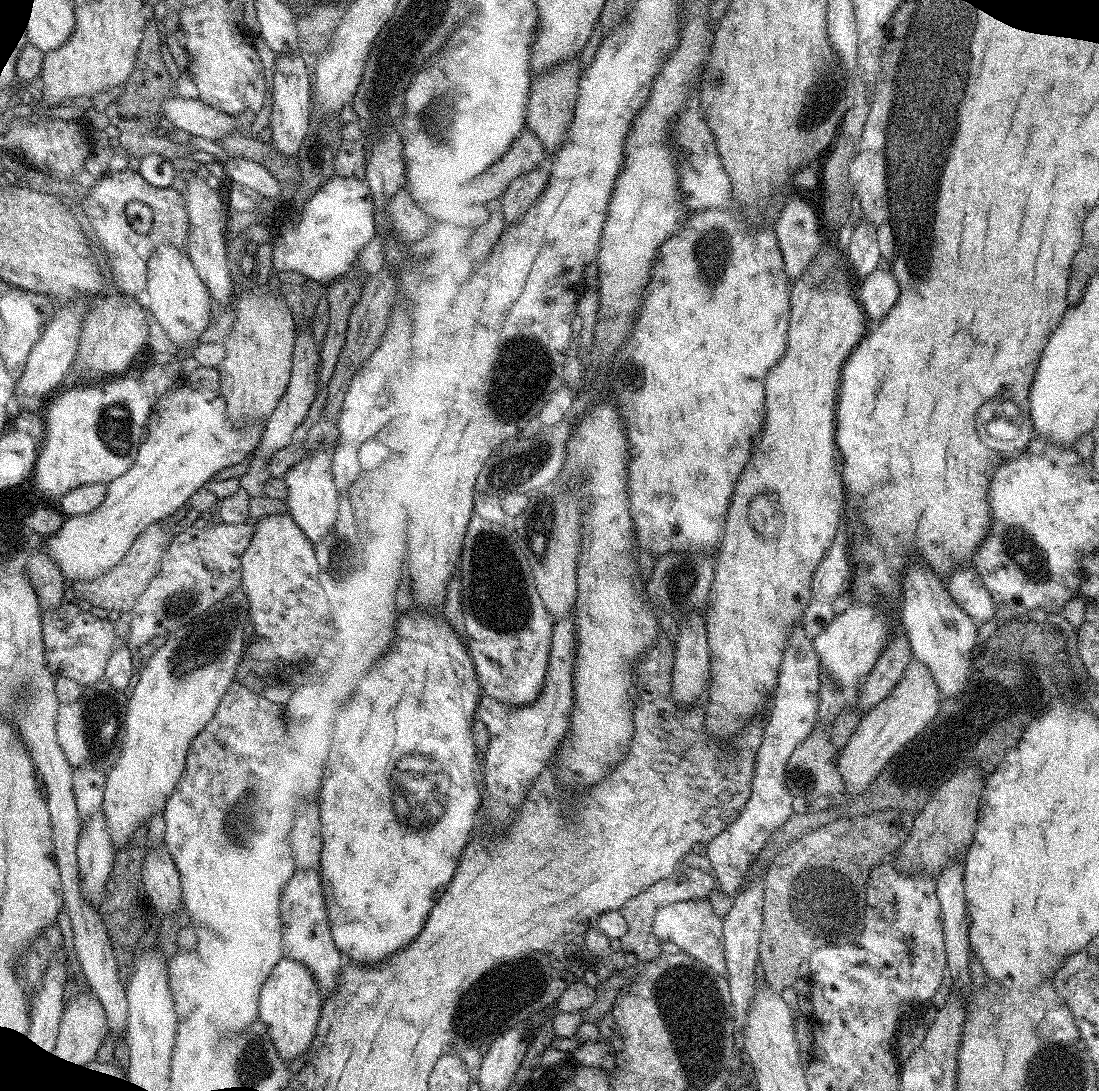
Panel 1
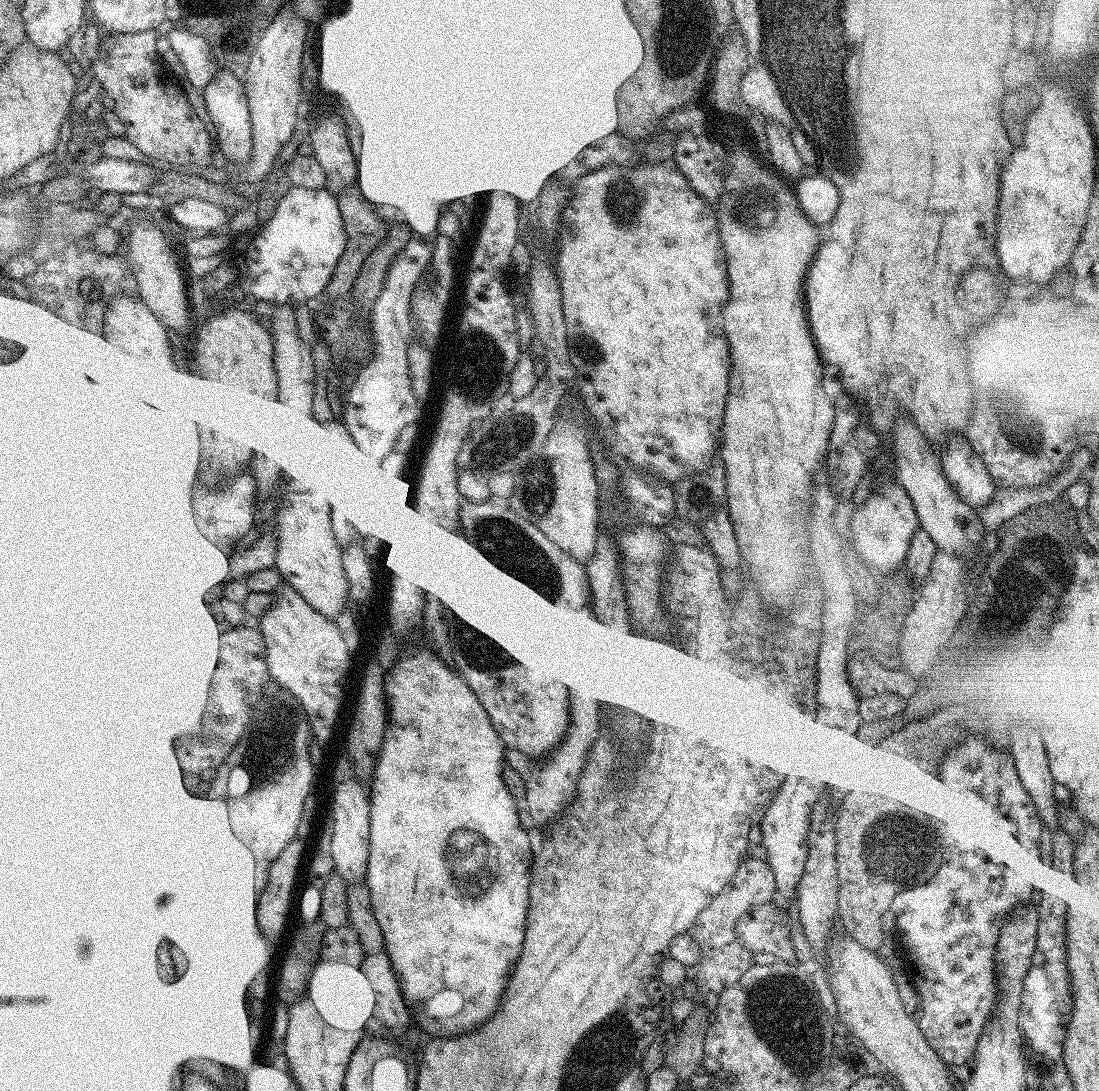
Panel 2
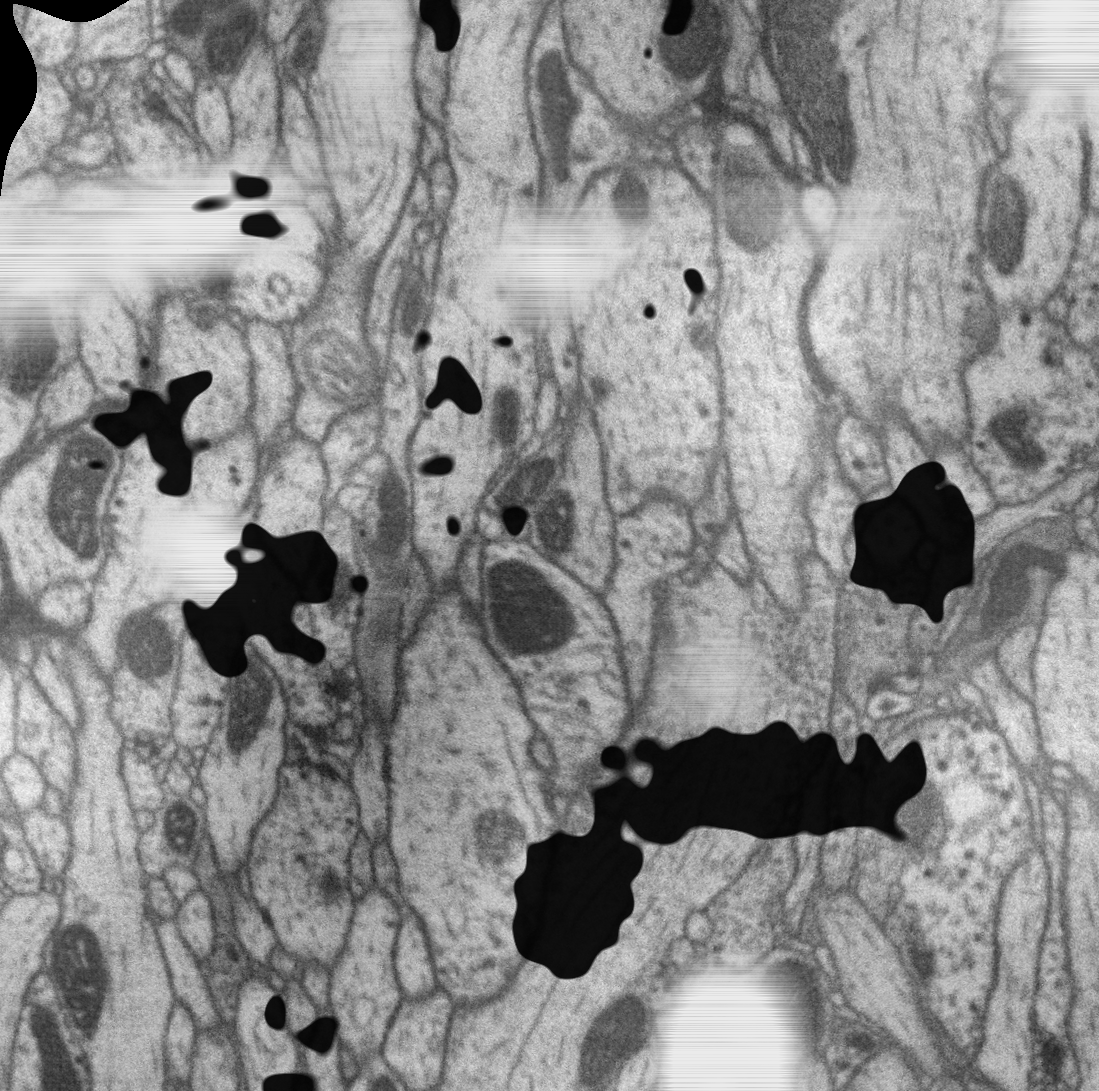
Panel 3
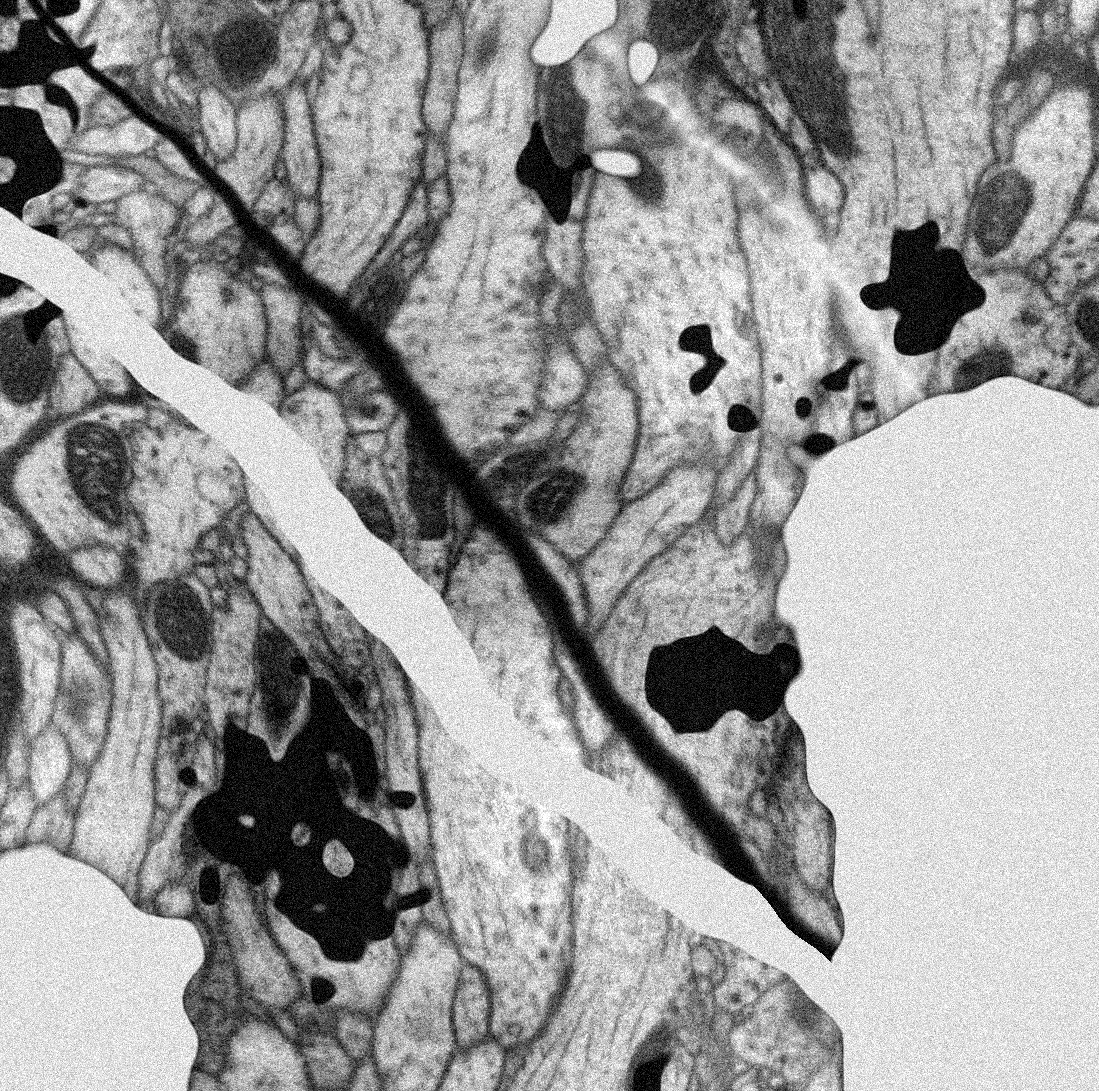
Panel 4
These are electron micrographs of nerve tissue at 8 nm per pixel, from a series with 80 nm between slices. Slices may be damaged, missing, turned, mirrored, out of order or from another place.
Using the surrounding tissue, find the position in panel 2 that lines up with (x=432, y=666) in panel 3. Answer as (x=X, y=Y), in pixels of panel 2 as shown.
(x=413, y=688)

